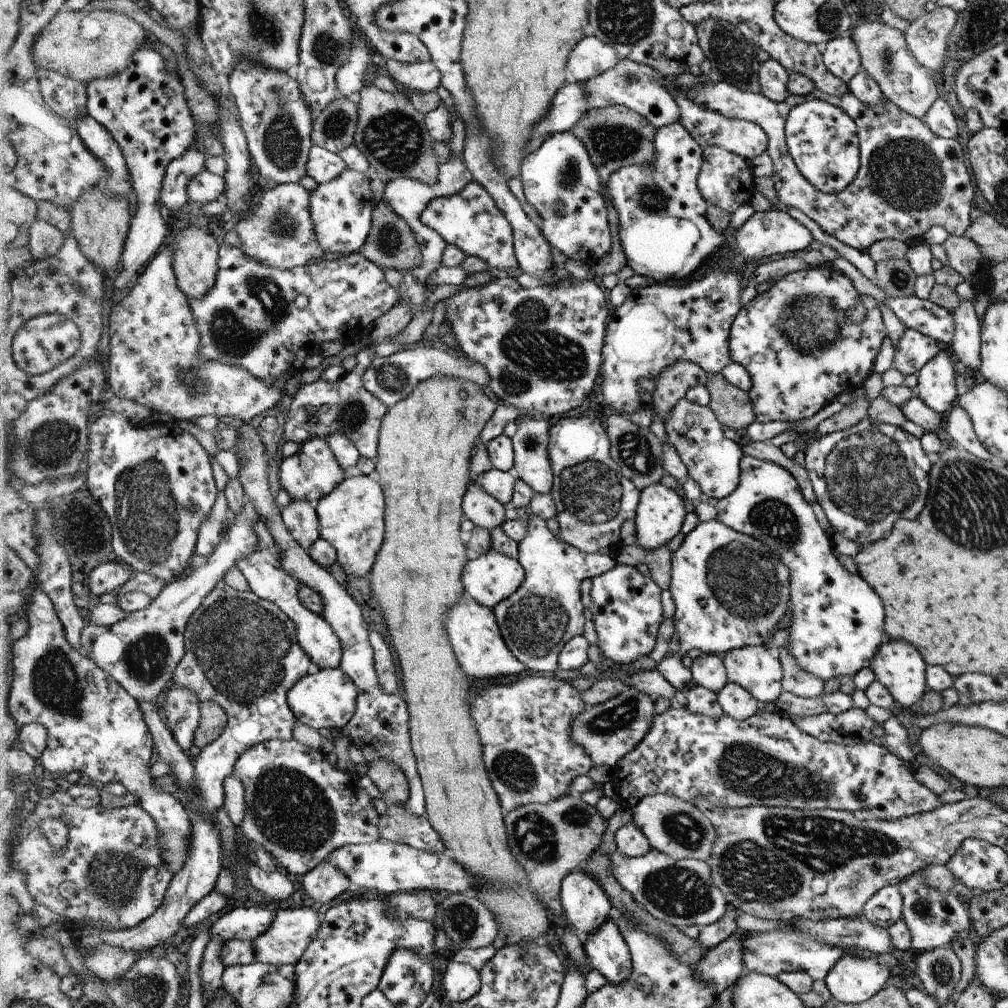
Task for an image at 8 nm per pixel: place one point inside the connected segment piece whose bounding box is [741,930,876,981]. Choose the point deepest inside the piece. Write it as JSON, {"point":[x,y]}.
{"point":[771,953]}

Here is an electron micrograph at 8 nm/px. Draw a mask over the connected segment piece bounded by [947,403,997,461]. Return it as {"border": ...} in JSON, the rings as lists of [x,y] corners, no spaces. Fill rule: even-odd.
{"border":[[[958,403],[948,413],[947,428],[948,434],[953,438],[954,445],[966,449],[980,459],[997,461],[978,440],[968,413]]]}

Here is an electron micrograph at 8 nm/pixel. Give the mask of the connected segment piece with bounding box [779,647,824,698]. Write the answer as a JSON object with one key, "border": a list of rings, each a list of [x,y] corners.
{"border":[[[788,647],[779,648],[779,661],[783,668],[782,688],[802,698],[816,698],[823,693],[824,681],[806,672],[794,658]]]}

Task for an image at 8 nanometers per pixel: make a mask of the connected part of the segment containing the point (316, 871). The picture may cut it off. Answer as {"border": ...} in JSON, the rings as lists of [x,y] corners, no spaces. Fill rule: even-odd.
{"border":[[[322,861],[302,878],[302,886],[308,896],[315,900],[316,906],[326,904],[350,889],[351,880],[333,862]]]}

